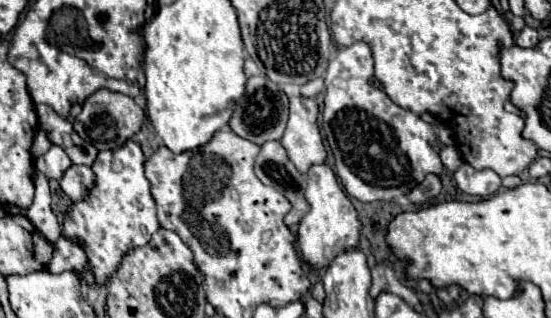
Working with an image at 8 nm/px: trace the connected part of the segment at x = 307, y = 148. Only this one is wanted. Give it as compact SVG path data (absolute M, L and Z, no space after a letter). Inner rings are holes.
M291 97L289 123L281 145L285 147L293 165L305 175L309 167L321 165L327 159L321 133L317 127L317 103L305 97Z

